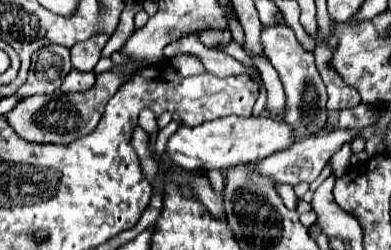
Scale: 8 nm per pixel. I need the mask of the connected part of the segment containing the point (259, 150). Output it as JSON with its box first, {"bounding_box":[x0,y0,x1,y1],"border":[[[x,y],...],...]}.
{"bounding_box":[168,116,296,172],"border":[[[226,116],[212,122],[204,122],[200,126],[188,128],[180,126],[168,140],[168,156],[178,166],[182,166],[188,172],[210,172],[210,170],[224,170],[226,166],[238,166],[254,160],[262,160],[274,152],[280,152],[282,148],[288,148],[296,142],[296,134],[292,126],[280,118],[270,116]]]}

